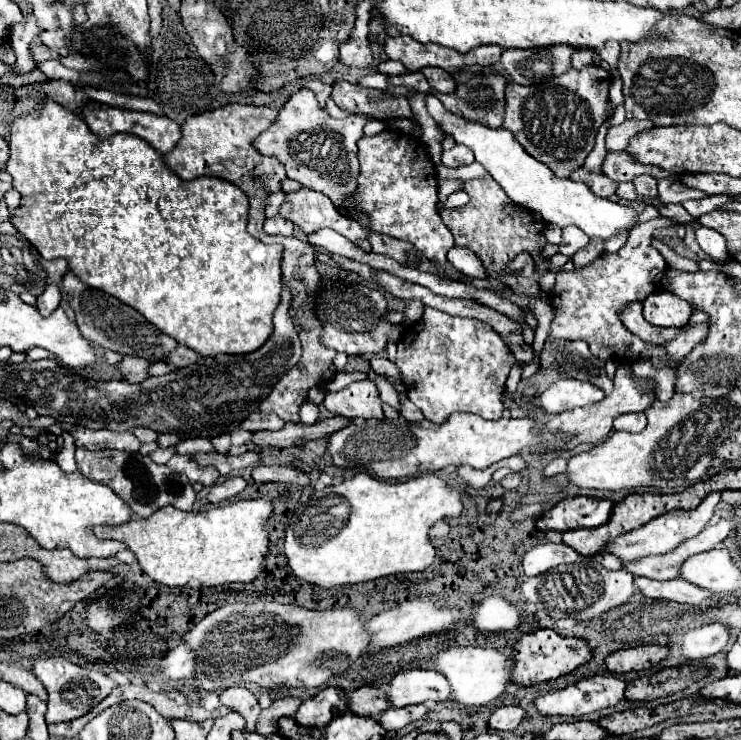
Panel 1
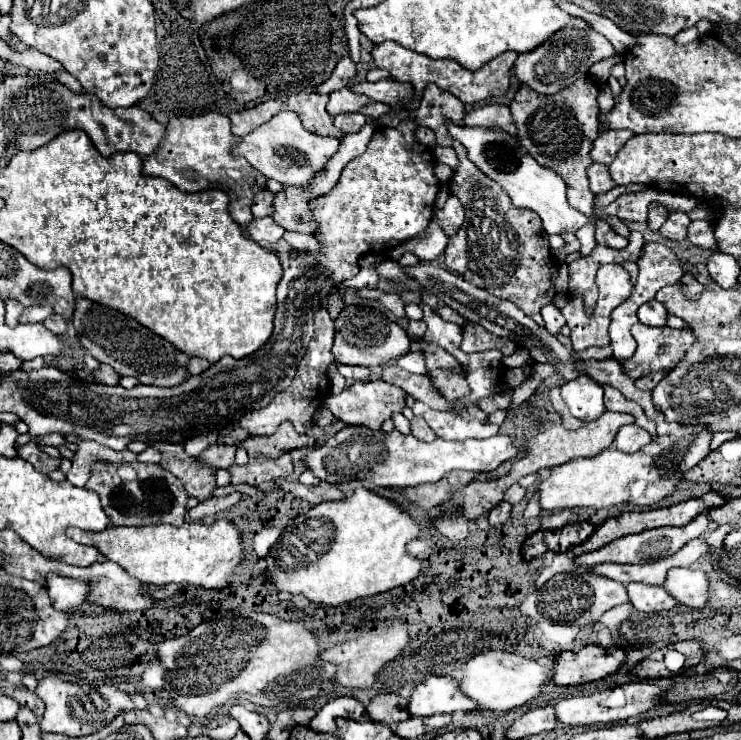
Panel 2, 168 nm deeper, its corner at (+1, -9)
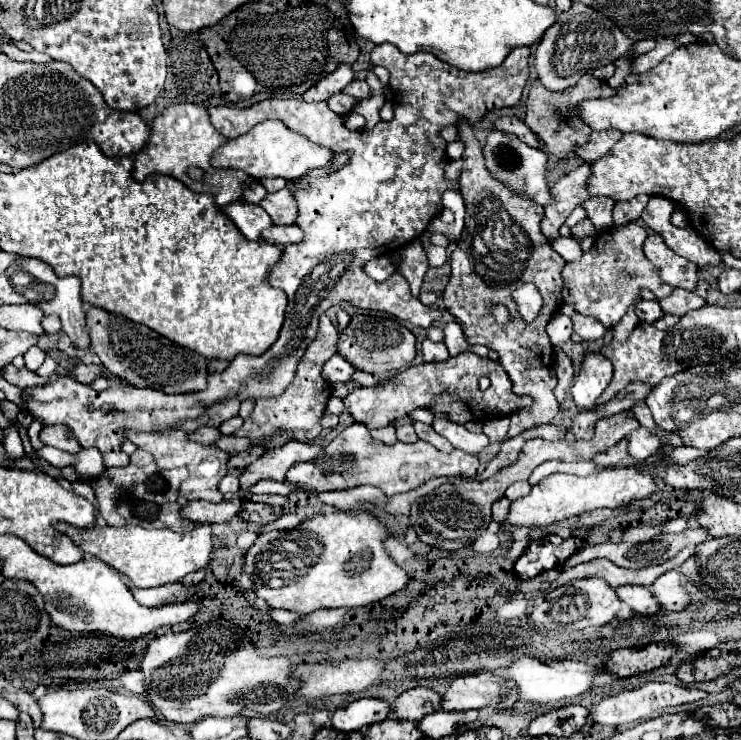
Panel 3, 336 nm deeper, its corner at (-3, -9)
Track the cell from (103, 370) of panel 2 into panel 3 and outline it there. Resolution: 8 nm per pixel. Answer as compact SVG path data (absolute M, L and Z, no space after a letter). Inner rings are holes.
M77 364L71 372L69 372L71 378L79 380L81 384L91 384L97 376L101 376L101 366L95 366L95 364Z

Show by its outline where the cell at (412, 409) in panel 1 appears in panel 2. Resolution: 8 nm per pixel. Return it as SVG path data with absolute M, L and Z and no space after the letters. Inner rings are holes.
M417 416L411 420L411 434L415 438L419 438L419 440L425 440L425 442L429 442L429 440L435 438L435 432L425 424L425 420L421 420Z

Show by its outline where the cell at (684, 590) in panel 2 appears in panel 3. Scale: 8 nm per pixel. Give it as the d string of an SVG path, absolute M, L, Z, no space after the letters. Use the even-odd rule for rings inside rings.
M677 570L665 572L663 576L659 576L653 582L653 596L657 598L657 604L661 606L661 610L683 610L689 604L689 594L683 590L681 586L681 574Z

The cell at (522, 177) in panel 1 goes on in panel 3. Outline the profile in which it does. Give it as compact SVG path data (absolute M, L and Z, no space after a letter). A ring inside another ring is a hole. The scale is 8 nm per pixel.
M493 130L487 136L487 144L483 148L483 156L485 156L487 168L491 168L491 174L495 174L509 188L527 194L531 200L535 200L541 206L549 204L551 192L549 192L549 186L547 186L547 156L541 150L527 146L525 142L521 142L513 134Z

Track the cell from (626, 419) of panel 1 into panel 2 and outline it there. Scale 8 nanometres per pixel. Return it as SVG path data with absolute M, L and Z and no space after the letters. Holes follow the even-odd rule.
M629 424L617 432L615 448L621 452L637 452L645 444L649 444L649 440L651 440L651 434L647 430L639 428L637 424Z

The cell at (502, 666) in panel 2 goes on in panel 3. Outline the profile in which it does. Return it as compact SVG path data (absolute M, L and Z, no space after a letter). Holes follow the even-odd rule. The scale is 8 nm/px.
M525 656L521 660L517 660L513 666L501 668L497 670L497 674L501 678L509 678L515 680L519 684L519 696L523 702L529 704L547 704L547 702L557 702L557 700L565 700L565 698L575 698L583 692L587 692L593 686L593 678L589 678L589 666L591 662L557 662L557 660L543 660L543 658L535 658L535 656Z

